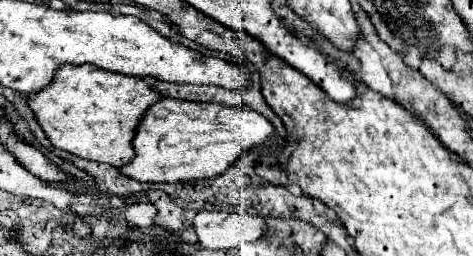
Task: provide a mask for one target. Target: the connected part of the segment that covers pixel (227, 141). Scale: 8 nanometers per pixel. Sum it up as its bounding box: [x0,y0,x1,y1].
[119,98,277,182]

